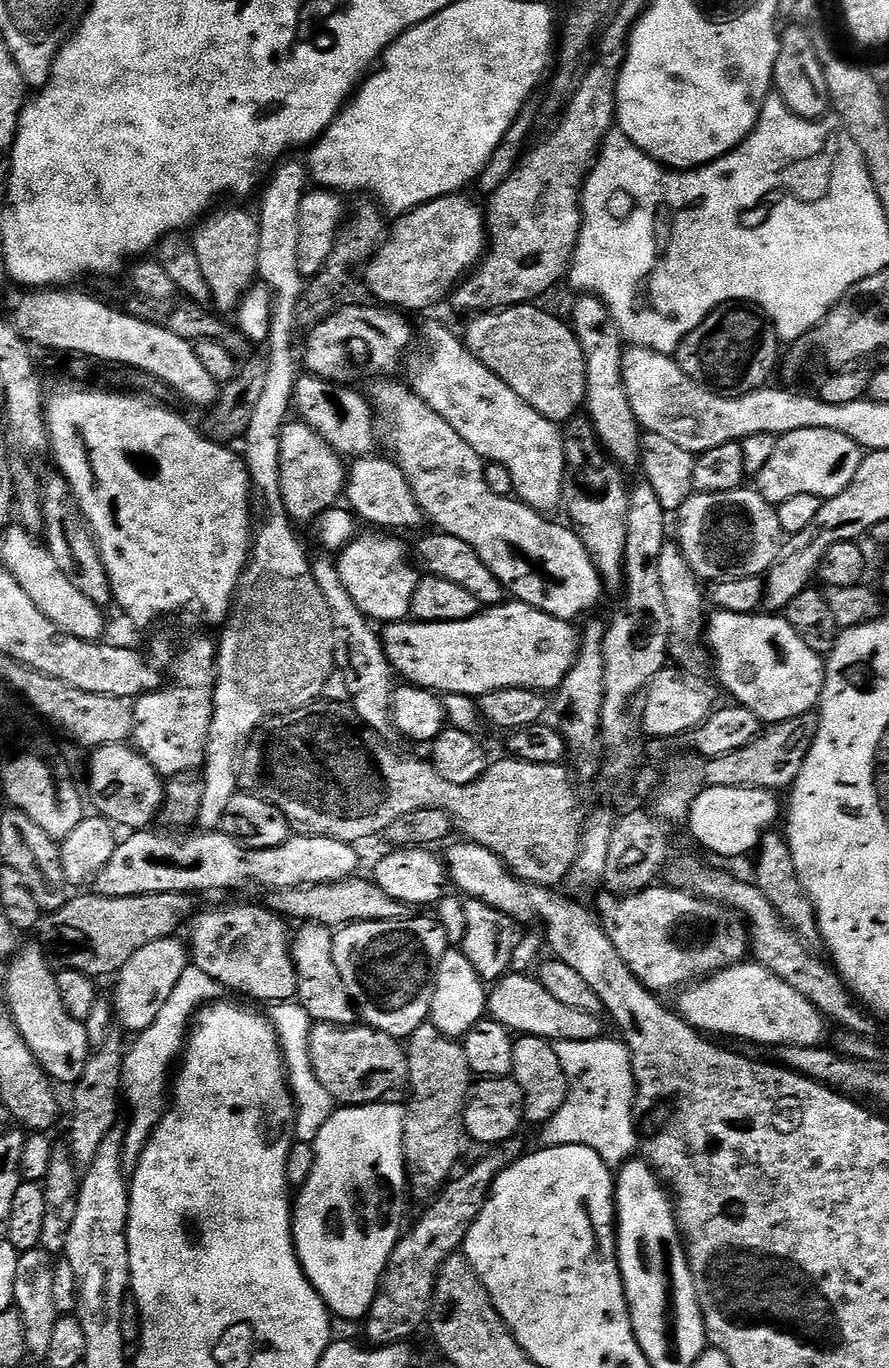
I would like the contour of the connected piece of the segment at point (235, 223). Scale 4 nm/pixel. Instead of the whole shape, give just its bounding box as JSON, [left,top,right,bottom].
[191,208,260,314]

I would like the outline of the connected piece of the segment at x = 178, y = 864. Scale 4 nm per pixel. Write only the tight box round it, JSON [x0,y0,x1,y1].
[94,830,357,898]

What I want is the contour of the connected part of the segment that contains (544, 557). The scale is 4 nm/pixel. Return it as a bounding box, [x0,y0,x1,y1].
[370,378,606,622]

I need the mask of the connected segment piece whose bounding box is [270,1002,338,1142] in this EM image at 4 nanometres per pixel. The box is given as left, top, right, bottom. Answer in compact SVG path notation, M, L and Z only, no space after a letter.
M281 1002L271 1005L270 1019L276 1027L276 1035L280 1038L286 1071L290 1077L292 1097L296 1099L298 1109L296 1130L299 1139L304 1142L315 1141L320 1135L322 1126L326 1126L326 1122L332 1117L338 1105L333 1100L330 1090L326 1090L326 1086L318 1080L318 1074L314 1072L312 1065L310 1040L314 1021L299 1002Z

